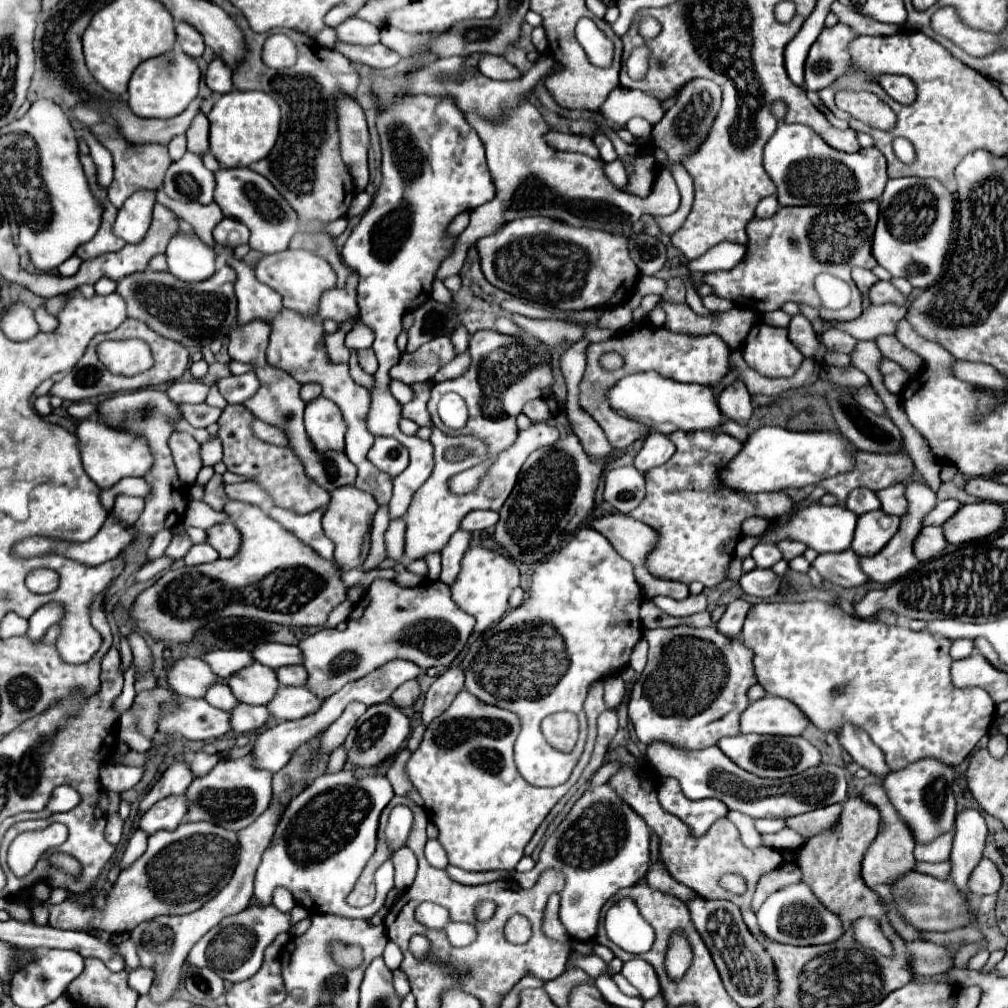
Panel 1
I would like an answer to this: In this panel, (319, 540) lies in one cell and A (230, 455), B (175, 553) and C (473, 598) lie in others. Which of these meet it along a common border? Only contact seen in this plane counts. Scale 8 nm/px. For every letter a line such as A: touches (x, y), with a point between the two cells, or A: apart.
A: touches (294, 511)
B: apart
C: apart

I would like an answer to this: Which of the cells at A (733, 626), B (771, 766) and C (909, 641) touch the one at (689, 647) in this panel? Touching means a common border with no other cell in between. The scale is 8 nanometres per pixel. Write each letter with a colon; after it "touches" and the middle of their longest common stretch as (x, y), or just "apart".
A: touches (725, 633)
B: touches (727, 736)
C: touches (752, 658)

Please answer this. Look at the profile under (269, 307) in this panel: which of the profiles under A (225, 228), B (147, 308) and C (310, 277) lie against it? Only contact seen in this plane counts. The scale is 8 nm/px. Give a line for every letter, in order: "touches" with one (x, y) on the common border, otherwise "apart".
A: touches (226, 247)
B: touches (234, 290)
C: touches (269, 286)

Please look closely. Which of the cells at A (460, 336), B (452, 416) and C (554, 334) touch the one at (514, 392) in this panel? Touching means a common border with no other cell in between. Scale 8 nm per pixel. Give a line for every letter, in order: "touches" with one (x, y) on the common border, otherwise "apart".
A: touches (468, 342)
B: touches (440, 416)
C: touches (538, 339)

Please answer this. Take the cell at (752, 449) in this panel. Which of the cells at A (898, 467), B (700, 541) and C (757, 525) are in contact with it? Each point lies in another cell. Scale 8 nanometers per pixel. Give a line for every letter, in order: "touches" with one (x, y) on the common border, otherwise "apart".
A: touches (842, 473)
B: touches (742, 490)
C: apart

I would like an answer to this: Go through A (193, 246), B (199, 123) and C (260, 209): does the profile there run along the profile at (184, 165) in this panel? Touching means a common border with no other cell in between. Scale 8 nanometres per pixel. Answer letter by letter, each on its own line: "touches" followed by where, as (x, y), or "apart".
A: apart
B: touches (193, 152)
C: touches (214, 186)

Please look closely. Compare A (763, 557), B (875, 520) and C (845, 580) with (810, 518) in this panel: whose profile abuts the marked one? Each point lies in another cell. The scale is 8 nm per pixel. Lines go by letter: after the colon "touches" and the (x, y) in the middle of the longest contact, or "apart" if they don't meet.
A: touches (769, 543)
B: touches (853, 533)
C: touches (834, 552)

